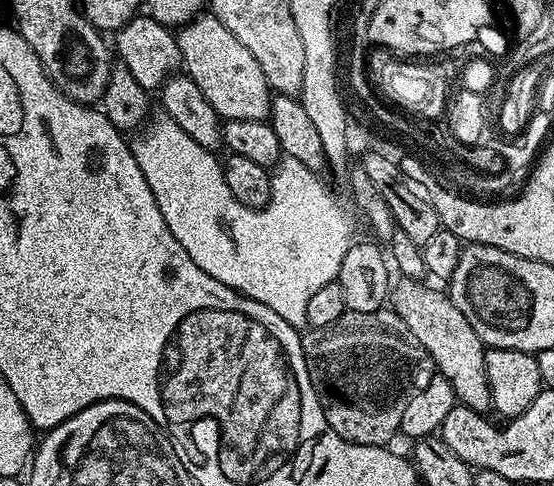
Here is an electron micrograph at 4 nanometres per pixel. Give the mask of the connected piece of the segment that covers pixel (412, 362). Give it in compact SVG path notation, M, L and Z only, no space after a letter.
M389 307L375 311L347 311L327 327L309 329L302 336L301 346L309 378L317 392L327 423L331 423L335 435L339 435L344 441L360 445L385 447L390 444L389 440L393 436L401 433L403 410L411 395L422 384L423 378L435 369L431 355L427 355L423 343L419 343L419 339L415 339L415 335L407 331L407 323L403 323L397 312Z

